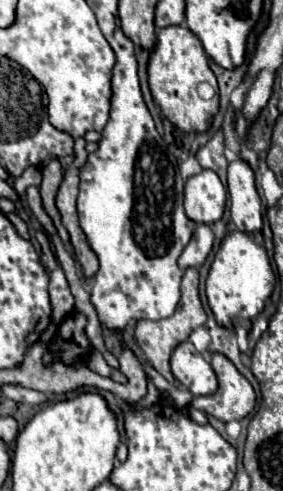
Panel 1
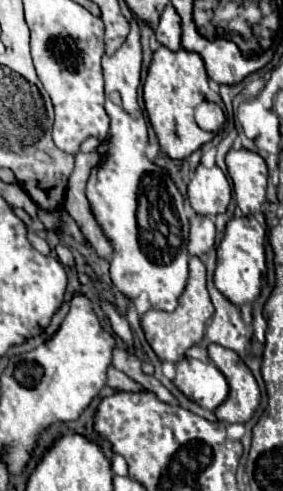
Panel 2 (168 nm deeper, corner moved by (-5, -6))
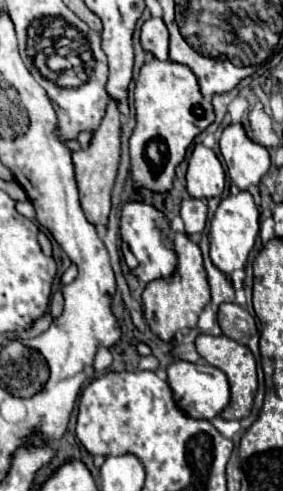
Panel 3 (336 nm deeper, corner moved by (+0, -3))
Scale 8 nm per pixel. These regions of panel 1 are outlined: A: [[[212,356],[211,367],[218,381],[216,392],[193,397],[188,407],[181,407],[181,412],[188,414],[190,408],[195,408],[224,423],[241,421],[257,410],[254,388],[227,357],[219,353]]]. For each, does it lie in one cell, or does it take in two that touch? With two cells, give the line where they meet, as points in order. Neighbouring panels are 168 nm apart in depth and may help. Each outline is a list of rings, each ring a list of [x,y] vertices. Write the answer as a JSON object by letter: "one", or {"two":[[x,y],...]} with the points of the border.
{"A":"one"}

